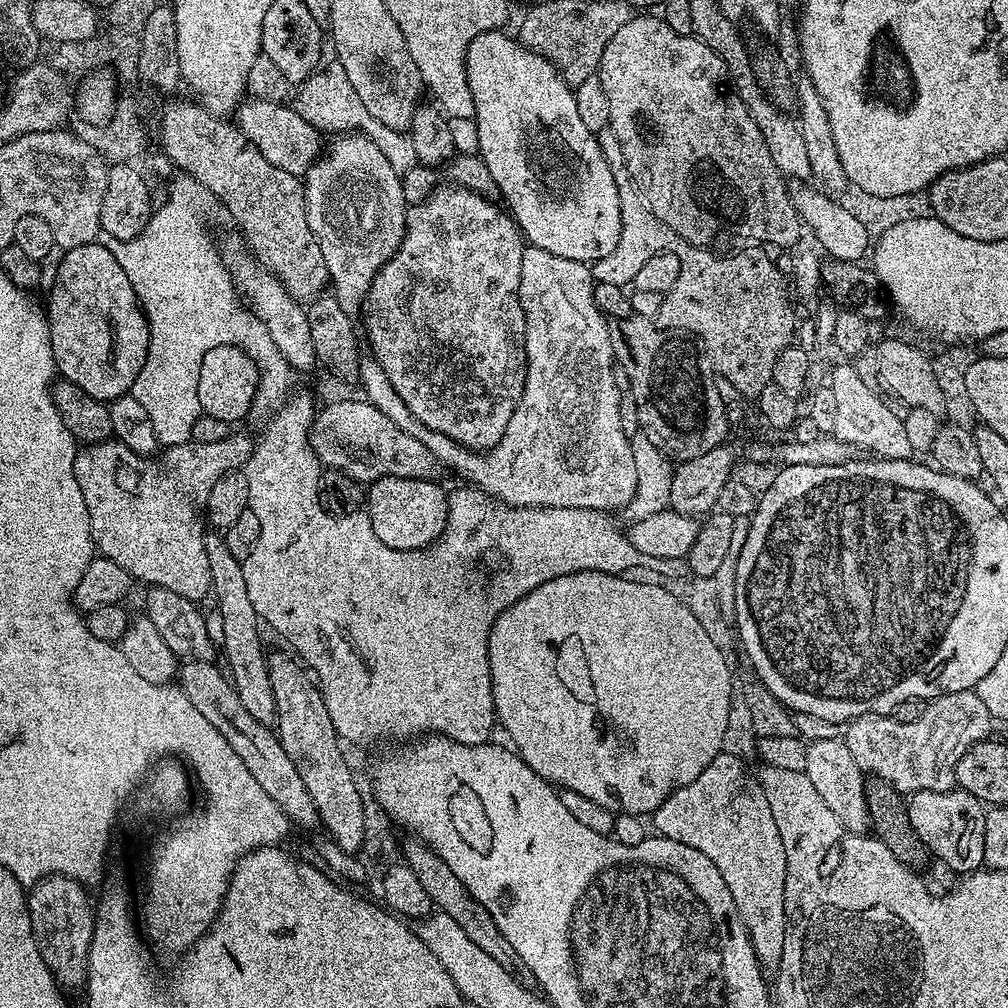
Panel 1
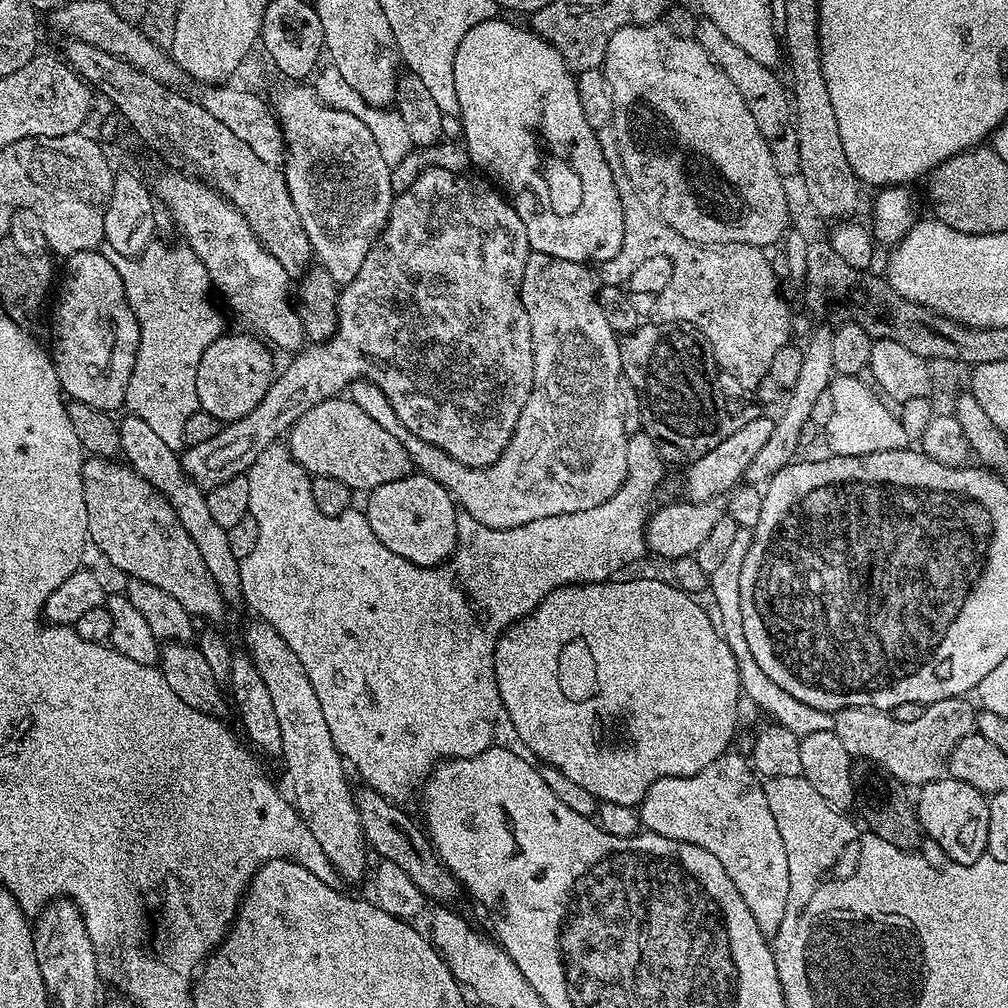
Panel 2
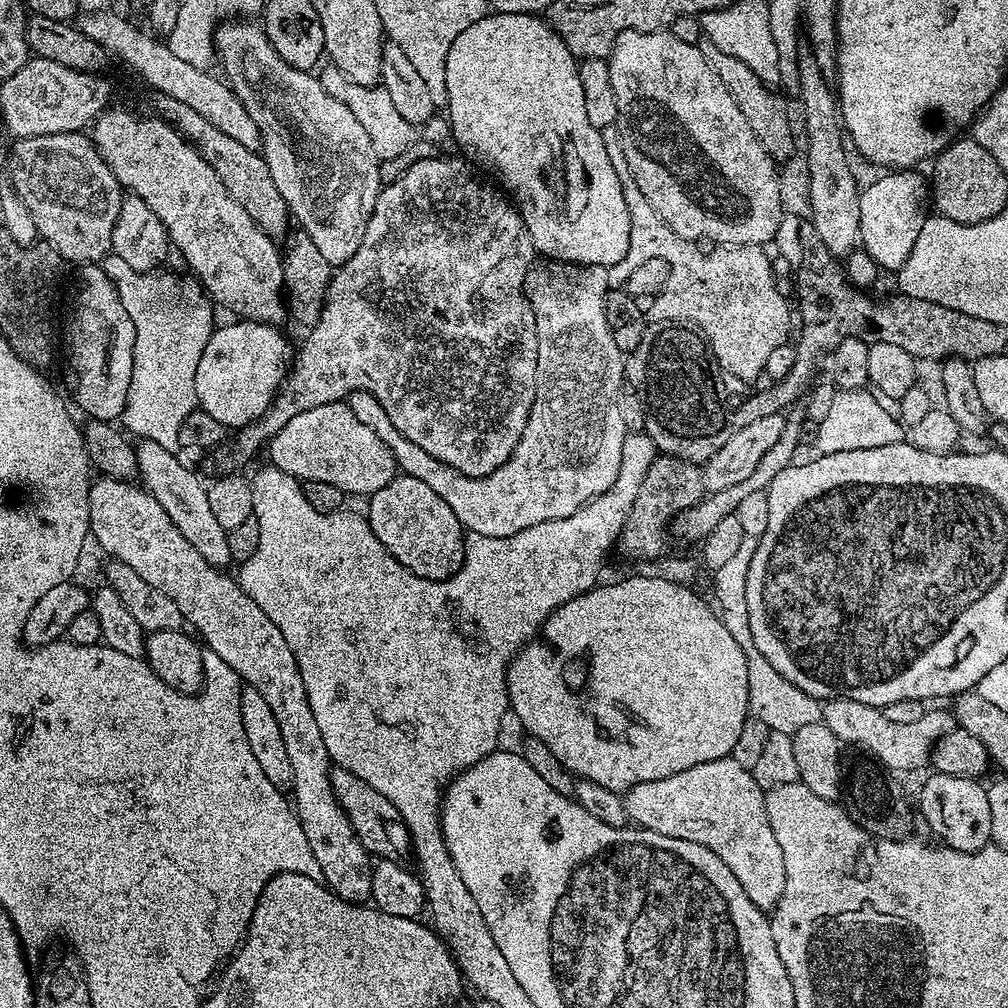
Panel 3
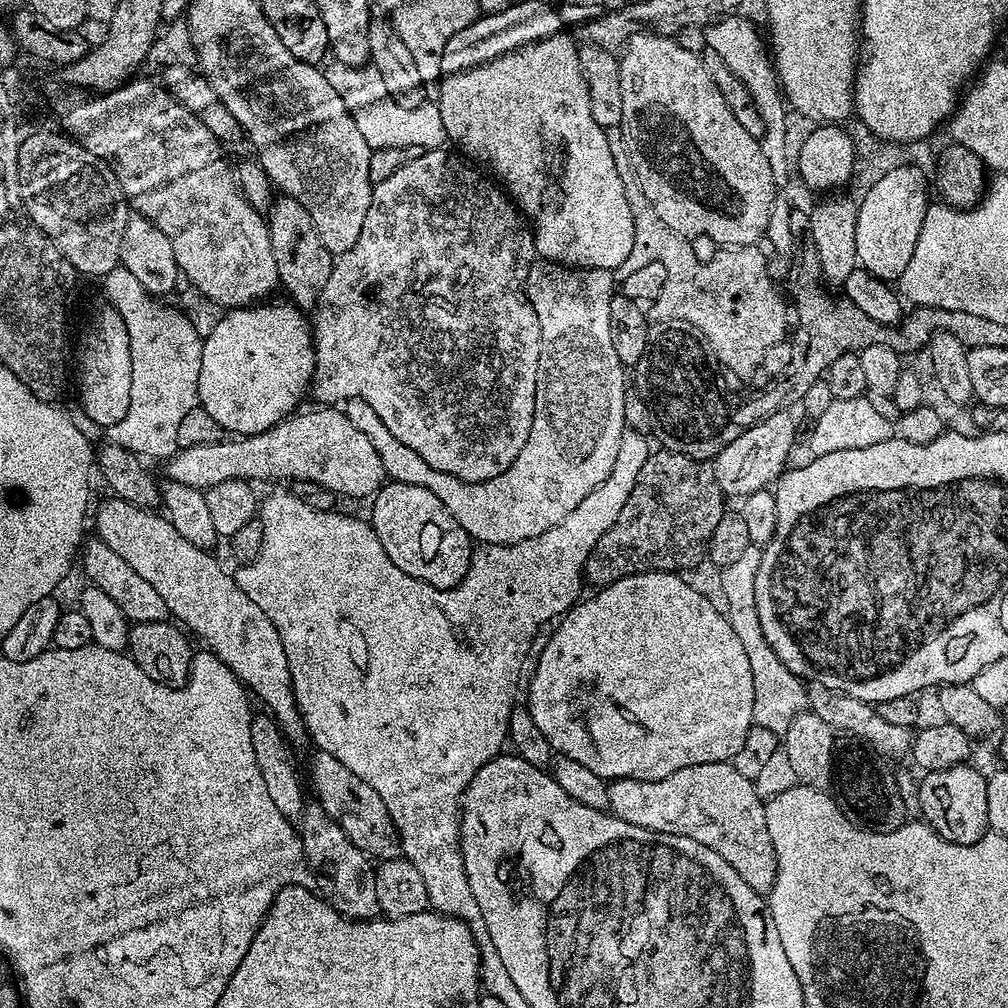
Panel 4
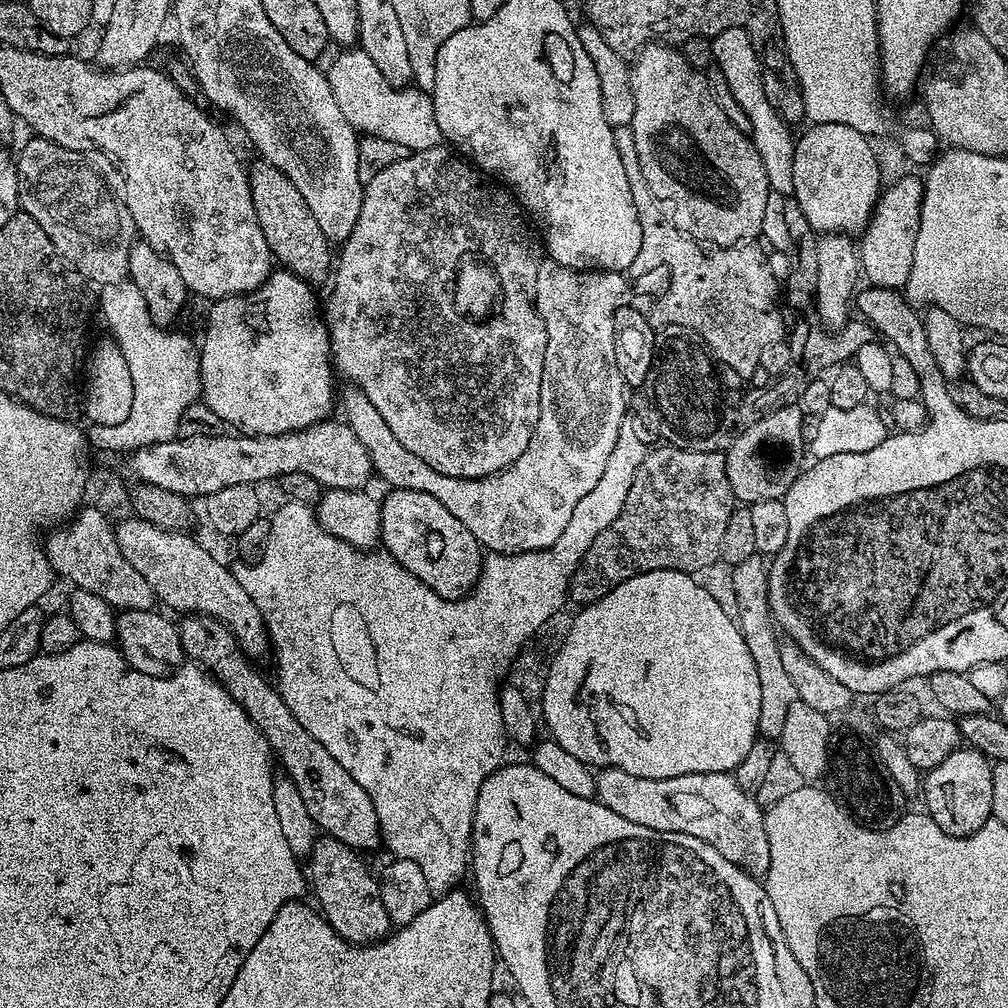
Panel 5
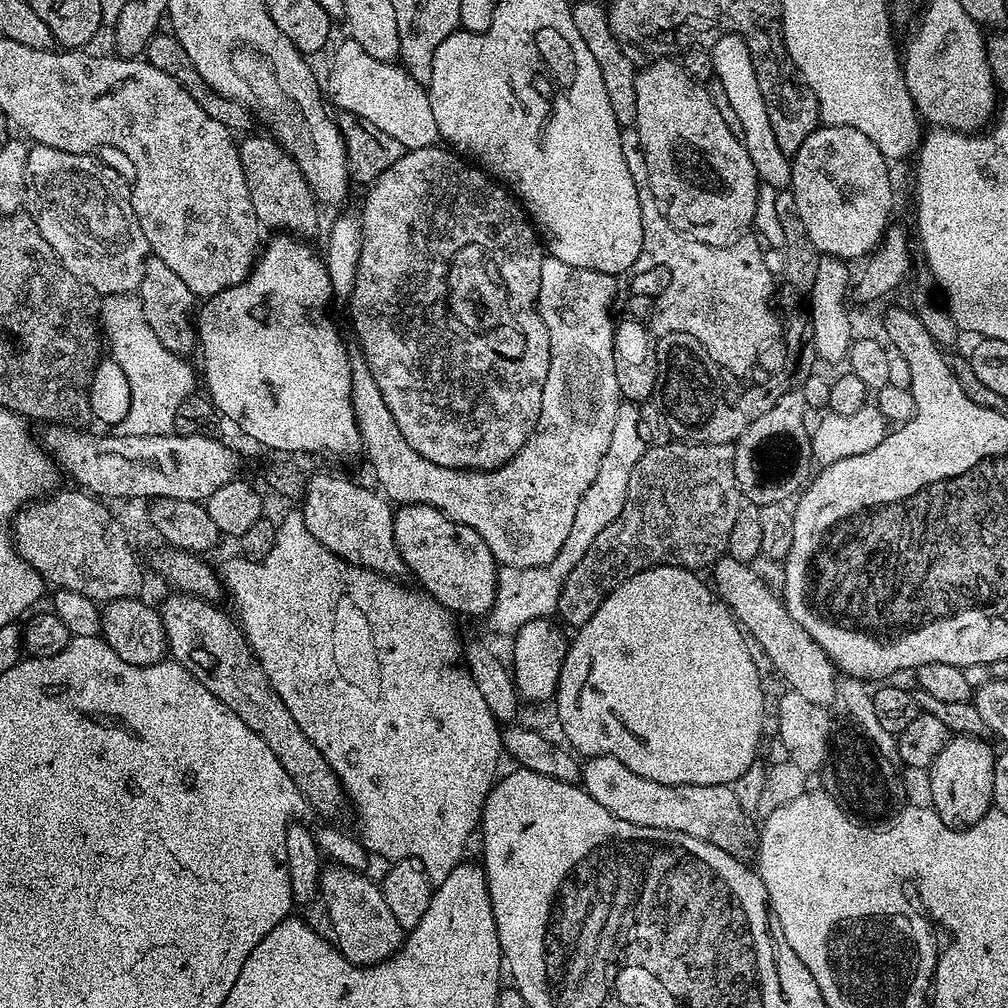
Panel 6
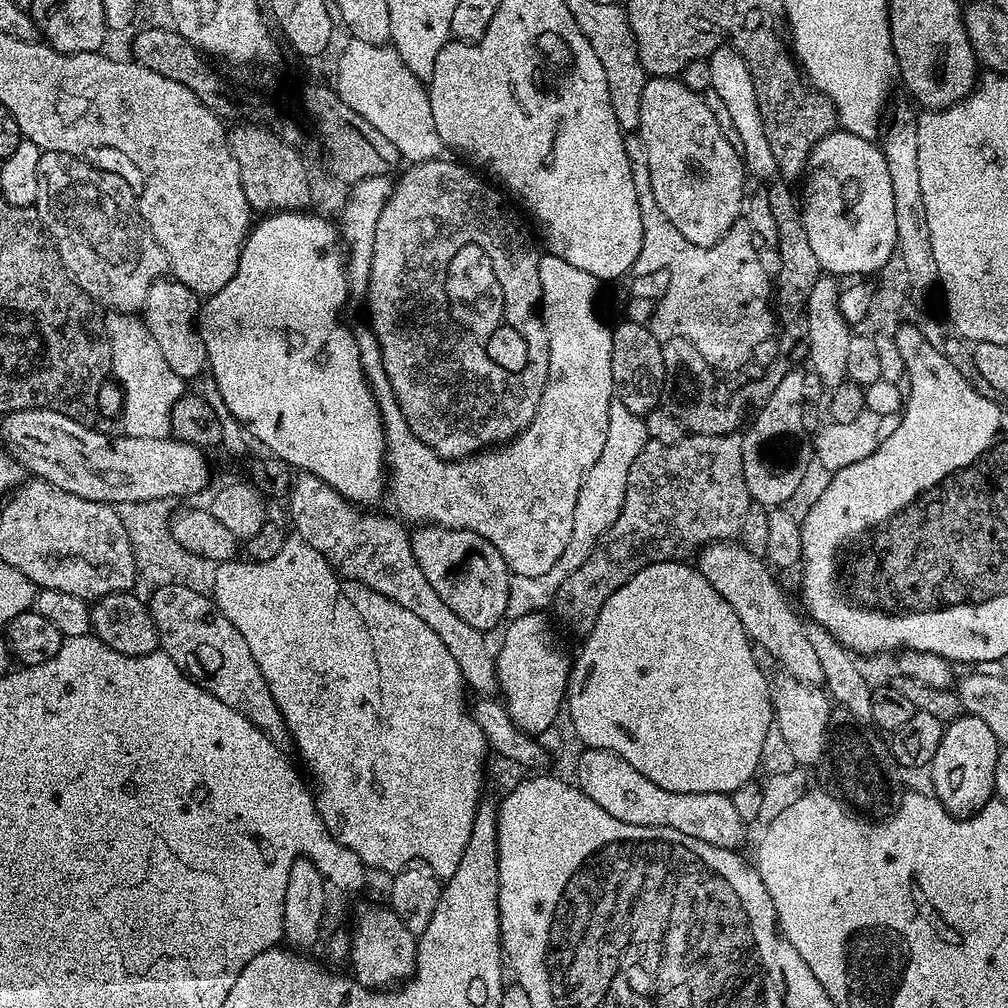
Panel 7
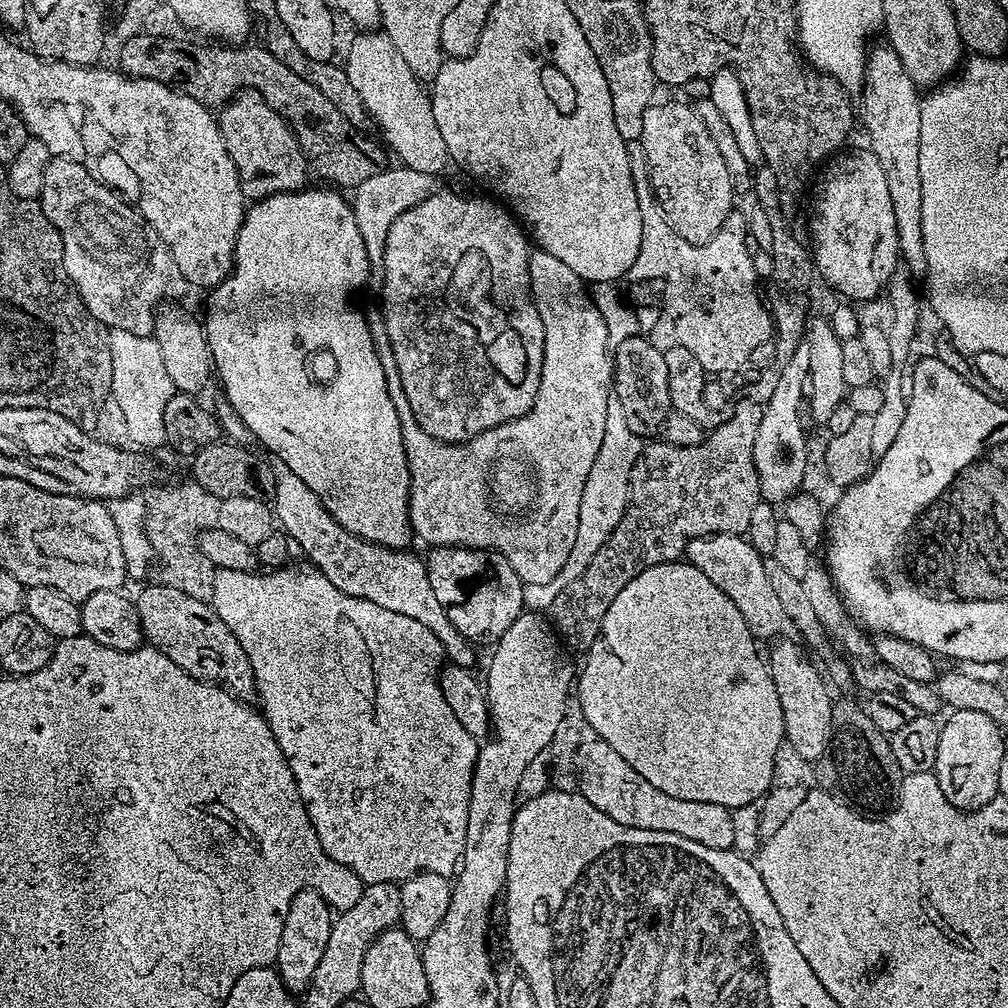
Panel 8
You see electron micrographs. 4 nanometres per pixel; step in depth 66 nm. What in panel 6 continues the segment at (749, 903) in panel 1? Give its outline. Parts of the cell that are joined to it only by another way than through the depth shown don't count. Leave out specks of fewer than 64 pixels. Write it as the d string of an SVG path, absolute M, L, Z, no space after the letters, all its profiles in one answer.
M590 756L582 764L582 787L594 802L598 802L598 806L606 806L606 810L610 810L614 818L622 818L622 822L690 834L690 838L710 842L732 856L743 857L744 851L758 840L757 825L748 821L751 820L749 813L744 812L734 790L726 784L670 786L650 782L650 778L634 774L630 766L622 766L618 758Z

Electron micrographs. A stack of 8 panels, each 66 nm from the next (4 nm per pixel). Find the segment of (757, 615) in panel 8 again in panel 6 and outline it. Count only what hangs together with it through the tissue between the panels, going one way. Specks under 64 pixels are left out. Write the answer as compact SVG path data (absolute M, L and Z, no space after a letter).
M721 556L710 569L716 595L728 605L754 644L756 639L755 647L764 651L765 658L780 671L781 678L788 683L791 691L802 694L802 698L809 702L831 705L831 700L835 701L838 696L836 665L822 650L822 646L818 646L818 642L814 642L814 638L810 638L810 634L806 634L806 630L802 630L802 626L790 618L790 610L786 610L783 599L777 593L776 596L772 593L771 586L754 569L752 564L743 564L733 556Z

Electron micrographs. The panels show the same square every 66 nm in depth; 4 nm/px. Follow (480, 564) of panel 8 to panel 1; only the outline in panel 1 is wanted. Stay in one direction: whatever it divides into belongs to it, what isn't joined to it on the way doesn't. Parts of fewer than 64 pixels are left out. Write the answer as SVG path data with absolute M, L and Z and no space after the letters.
M382 478L367 485L366 515L370 518L378 539L394 550L418 550L433 544L448 521L448 492L440 489L438 485L436 480L418 478Z

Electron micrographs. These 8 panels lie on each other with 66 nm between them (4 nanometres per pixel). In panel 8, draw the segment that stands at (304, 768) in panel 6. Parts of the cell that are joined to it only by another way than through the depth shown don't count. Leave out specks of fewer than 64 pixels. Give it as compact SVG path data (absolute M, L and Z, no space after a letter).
M154 582L134 596L134 603L138 610L138 622L142 622L145 641L166 654L174 666L186 670L186 674L194 678L219 684L239 700L248 702L256 696L256 679L254 670L250 670L246 650L242 650L242 644L230 626L218 618L209 601L192 598L174 586Z

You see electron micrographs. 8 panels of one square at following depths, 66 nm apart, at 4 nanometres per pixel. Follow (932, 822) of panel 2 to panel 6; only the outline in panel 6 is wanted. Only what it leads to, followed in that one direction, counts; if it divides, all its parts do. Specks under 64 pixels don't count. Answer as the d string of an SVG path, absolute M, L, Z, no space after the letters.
M953 735L947 746L938 754L938 758L933 762L932 767L927 769L928 792L932 795L930 806L946 822L946 826L951 828L969 828L982 819L993 807L992 795L994 794L994 762L997 753L992 752L992 748L987 744L987 739L979 736L957 736Z

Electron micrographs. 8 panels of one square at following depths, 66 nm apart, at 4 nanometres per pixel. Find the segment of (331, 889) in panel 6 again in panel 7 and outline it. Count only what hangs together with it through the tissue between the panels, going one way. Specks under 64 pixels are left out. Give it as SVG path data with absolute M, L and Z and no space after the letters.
M391 907L362 909L356 916L356 925L350 928L351 975L367 988L388 990L399 985L415 973L417 939L402 926L402 918Z

